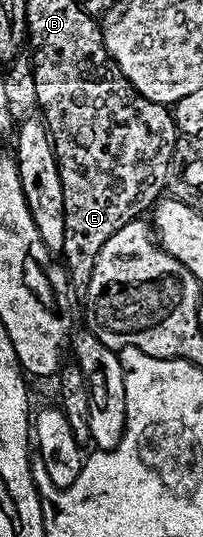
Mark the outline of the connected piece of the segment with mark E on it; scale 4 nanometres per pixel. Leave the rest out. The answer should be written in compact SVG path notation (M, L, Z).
M82 57L82 59L76 59L76 61L72 61L72 75L70 77L64 77L60 83L64 85L62 87L62 91L60 93L36 93L33 100L36 104L39 105L40 108L43 109L43 113L40 113L41 120L46 122L46 130L50 133L50 142L52 143L52 147L54 148L54 158L56 159L56 163L58 164L58 174L60 175L60 187L64 187L64 247L62 248L60 254L60 260L63 265L66 267L66 273L70 277L70 284L73 286L75 290L82 291L85 290L86 285L90 281L90 276L92 275L92 267L96 267L96 255L100 255L100 247L104 247L104 243L108 243L108 239L112 239L112 235L116 235L116 231L120 231L120 227L124 227L130 221L139 220L143 216L142 212L149 210L151 206L155 204L163 196L164 190L162 188L167 188L168 178L172 173L172 162L174 160L174 145L178 142L178 138L180 136L178 131L178 126L174 123L174 115L173 112L165 105L157 105L156 103L152 103L148 99L144 99L139 95L138 92L135 91L132 86L130 86L130 80L125 77L122 72L117 67L111 68L111 73L105 73L106 69L103 68L103 65L98 62L98 59L94 59L94 57Z

